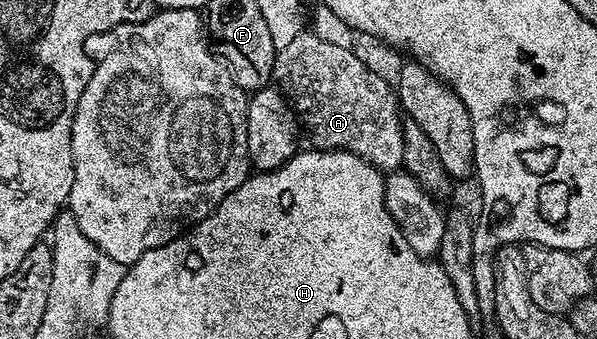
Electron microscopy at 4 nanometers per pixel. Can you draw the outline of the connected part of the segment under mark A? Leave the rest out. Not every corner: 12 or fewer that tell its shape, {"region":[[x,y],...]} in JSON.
{"region":[[307,29],[273,82],[315,148],[402,167],[395,88]]}

